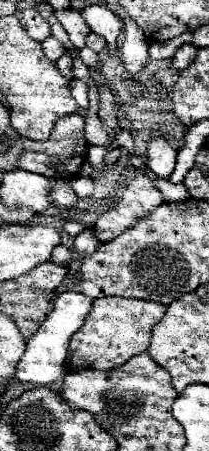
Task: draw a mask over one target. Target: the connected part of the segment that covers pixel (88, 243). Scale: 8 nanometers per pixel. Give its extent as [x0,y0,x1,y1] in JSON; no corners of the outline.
[74,231,100,256]

